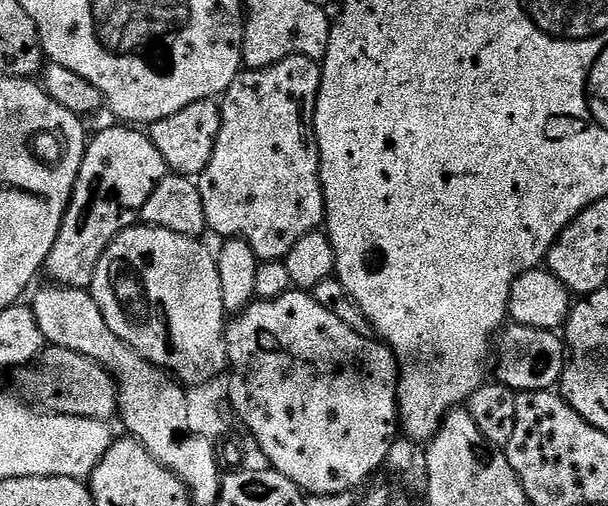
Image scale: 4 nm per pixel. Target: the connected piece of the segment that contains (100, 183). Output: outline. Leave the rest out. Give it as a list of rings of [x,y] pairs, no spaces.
[[[133,126],[117,127],[121,128],[103,129],[94,140],[92,137],[85,145],[85,157],[79,166],[79,178],[73,187],[69,208],[59,230],[59,238],[55,238],[55,246],[51,246],[51,254],[45,259],[44,275],[49,275],[54,285],[92,289],[99,258],[103,258],[107,246],[120,232],[138,223],[147,198],[151,198],[155,186],[159,186],[159,182],[167,174],[163,154],[155,150],[144,131]]]

